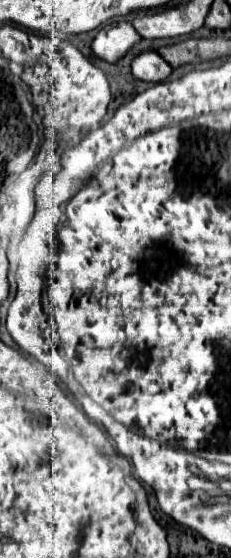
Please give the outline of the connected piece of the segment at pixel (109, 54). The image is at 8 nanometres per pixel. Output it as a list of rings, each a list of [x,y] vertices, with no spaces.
[[[119,21],[117,25],[109,23],[109,25],[101,27],[101,31],[97,33],[91,47],[99,59],[103,59],[107,63],[117,63],[139,41],[141,41],[141,35],[133,29],[133,25],[129,21]]]

